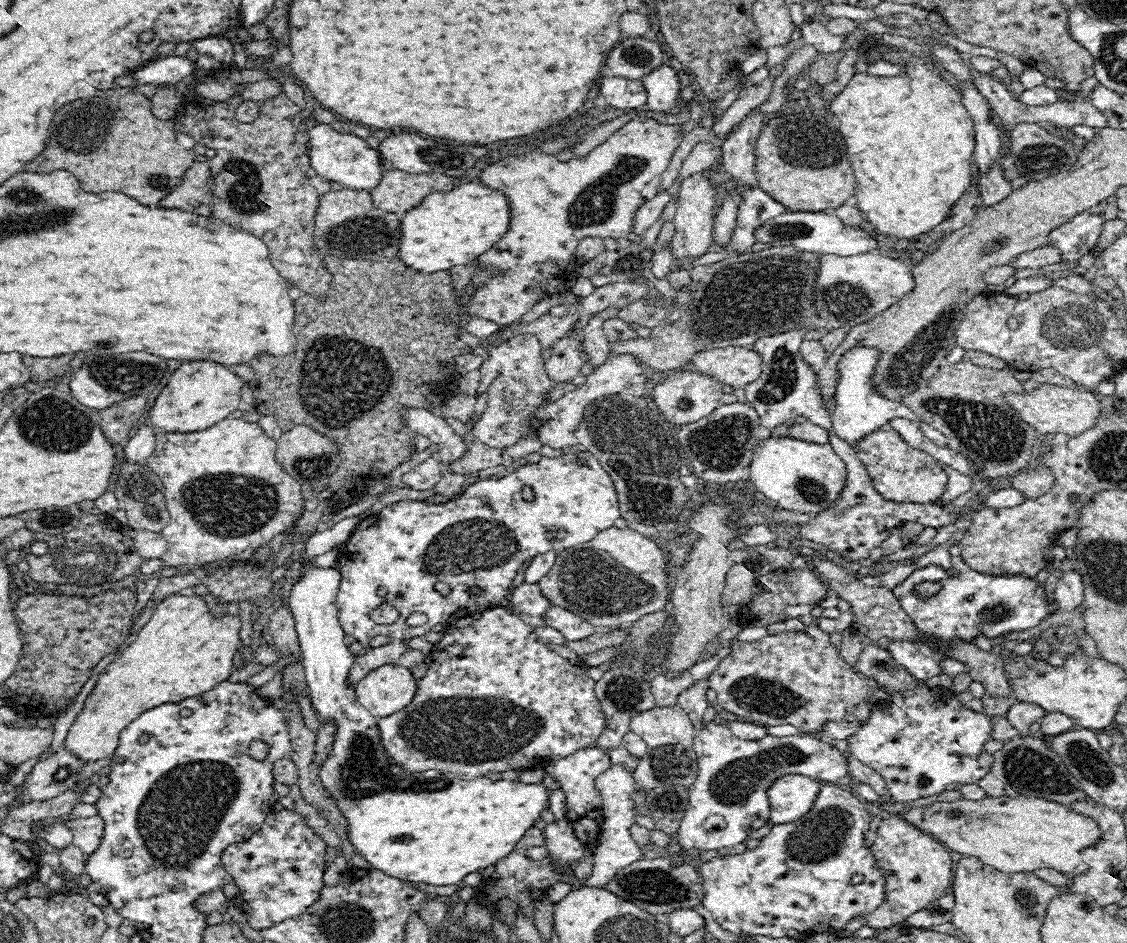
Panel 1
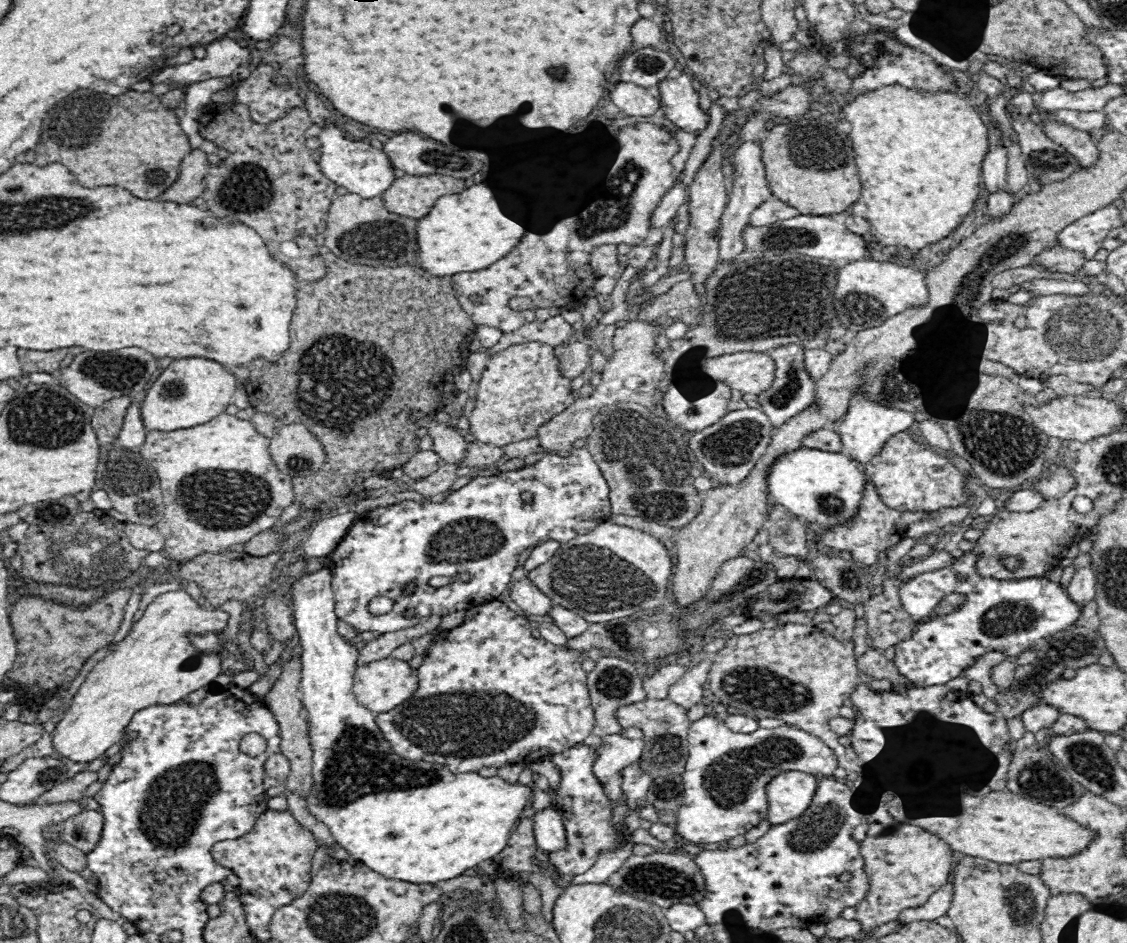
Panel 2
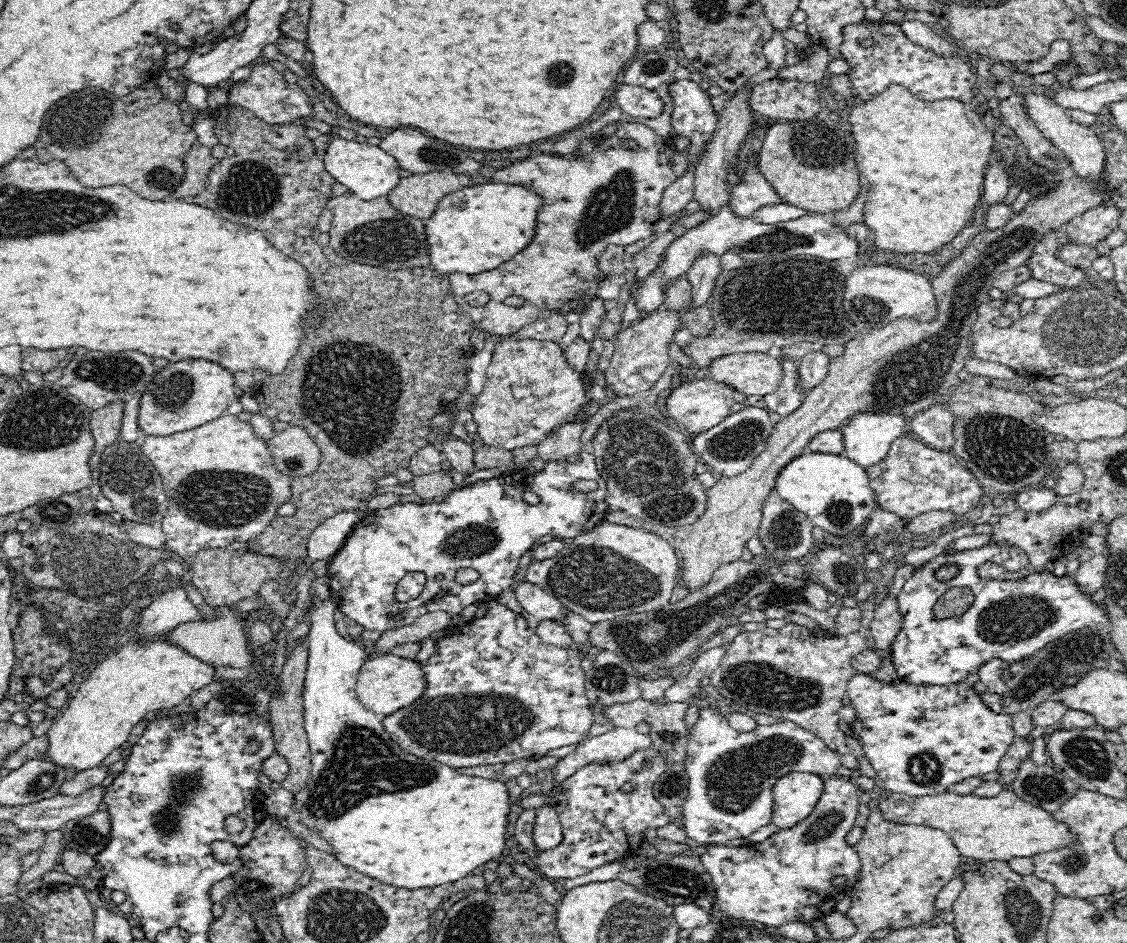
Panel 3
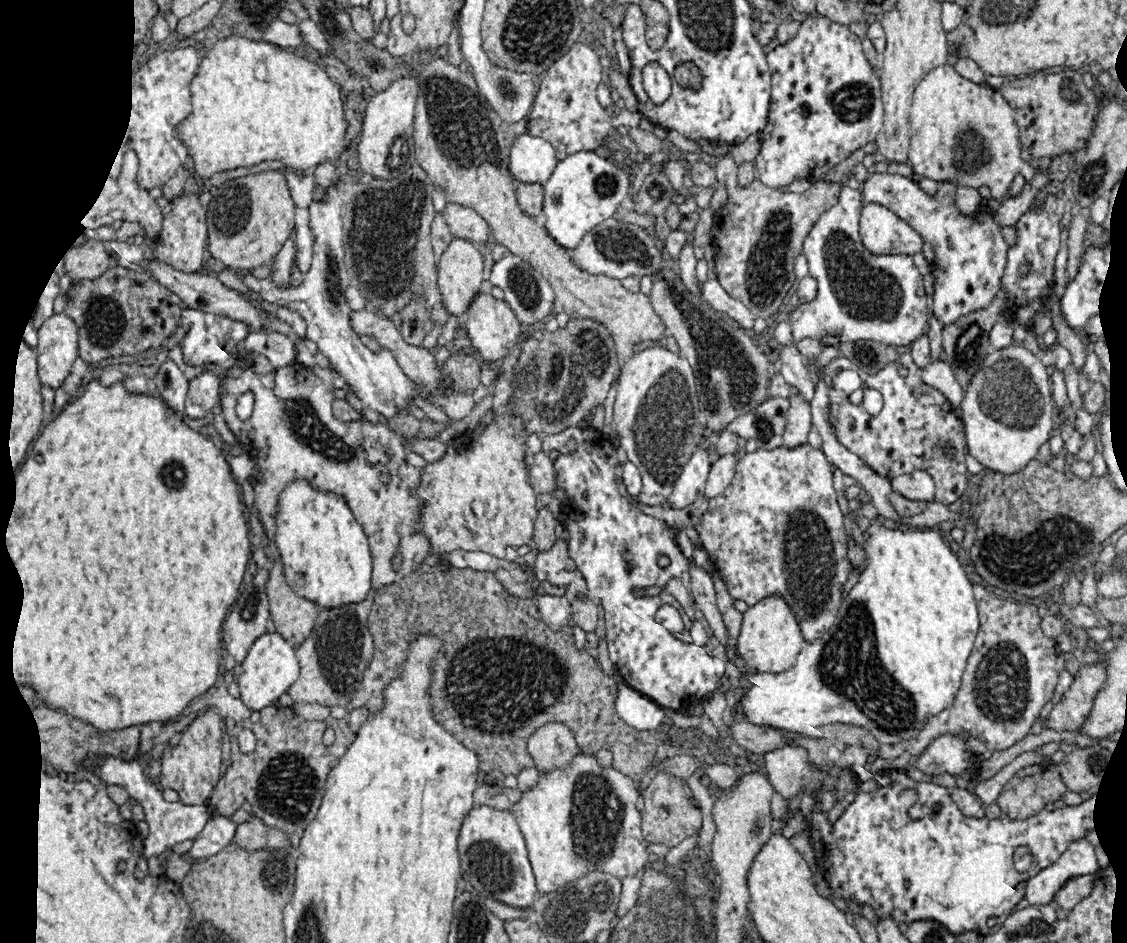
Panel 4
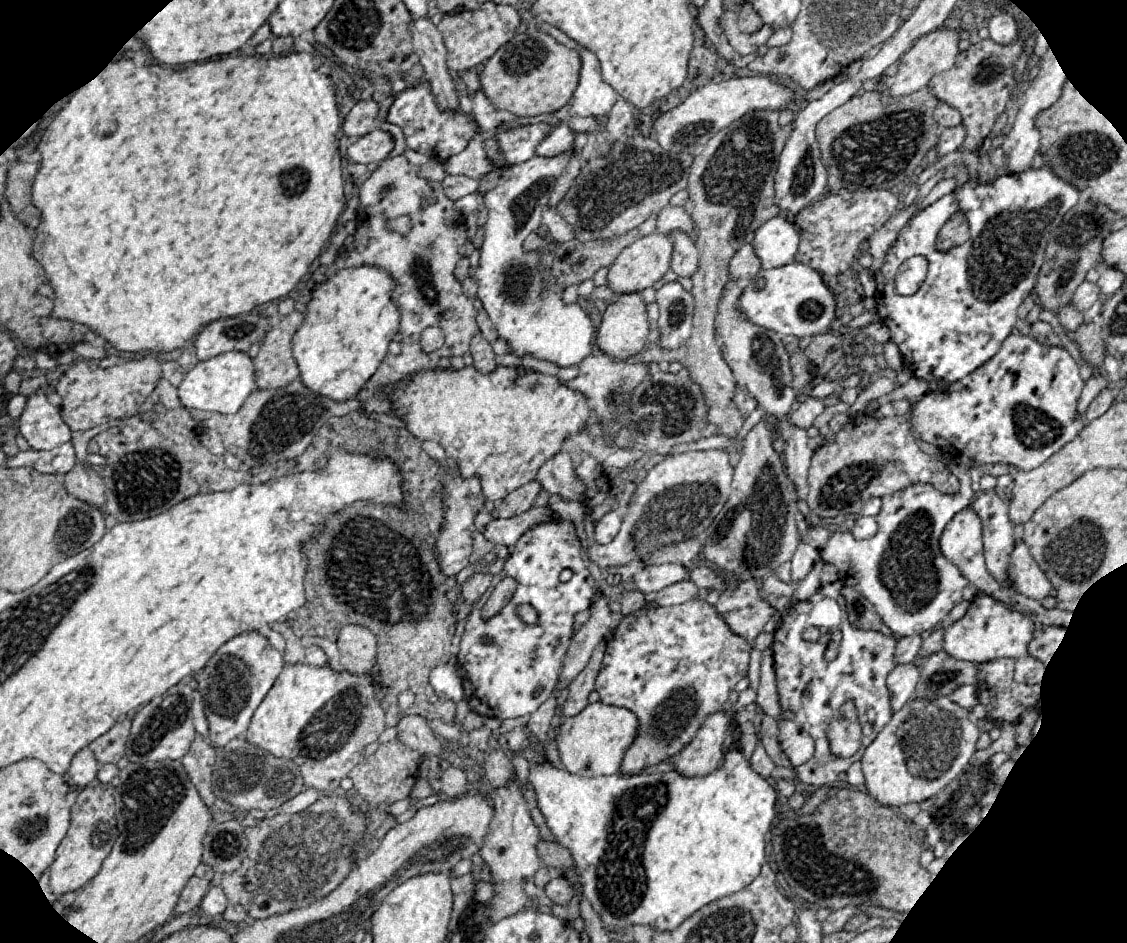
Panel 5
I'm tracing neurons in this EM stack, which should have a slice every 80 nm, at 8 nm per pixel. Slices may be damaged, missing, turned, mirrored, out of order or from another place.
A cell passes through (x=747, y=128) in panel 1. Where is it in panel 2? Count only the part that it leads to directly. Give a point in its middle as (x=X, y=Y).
(x=750, y=189)

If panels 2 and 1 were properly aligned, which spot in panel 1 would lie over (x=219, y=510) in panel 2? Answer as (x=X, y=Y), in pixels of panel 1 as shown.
(x=226, y=515)

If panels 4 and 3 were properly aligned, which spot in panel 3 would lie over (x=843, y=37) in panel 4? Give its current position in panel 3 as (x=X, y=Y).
(x=994, y=756)

